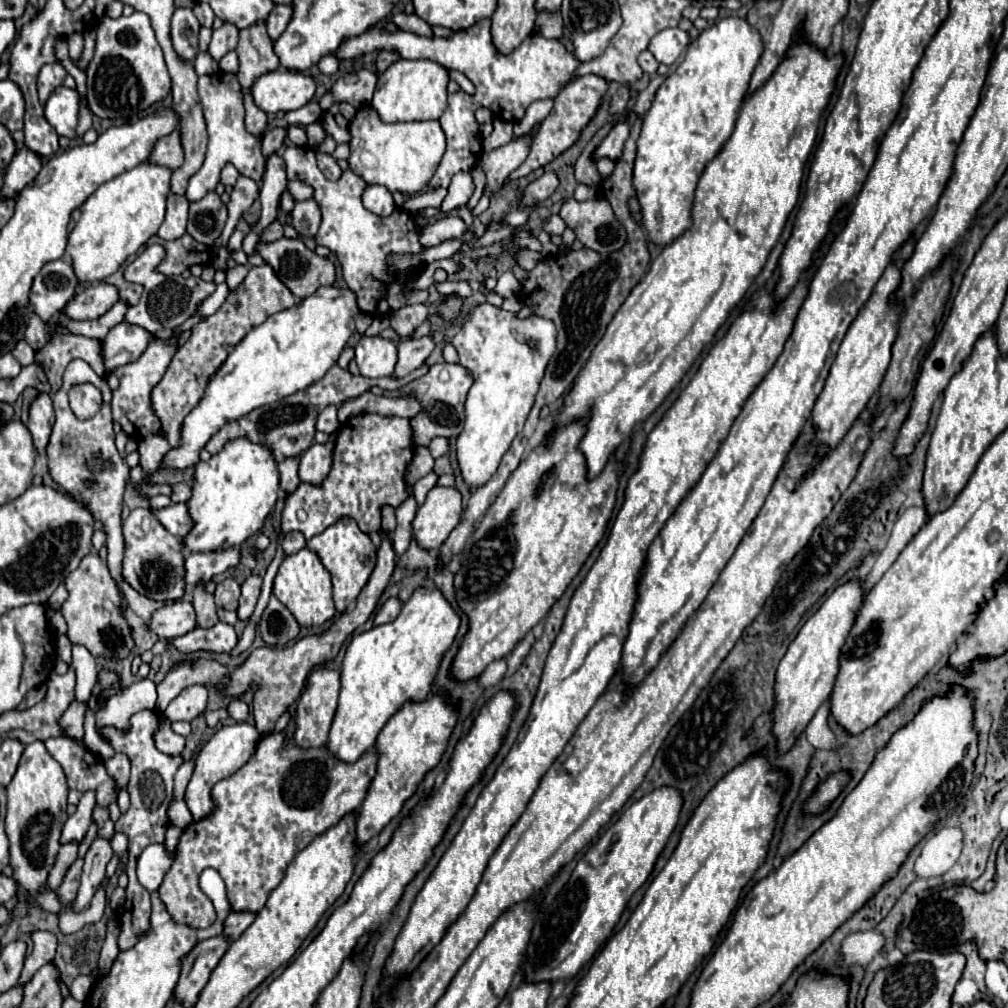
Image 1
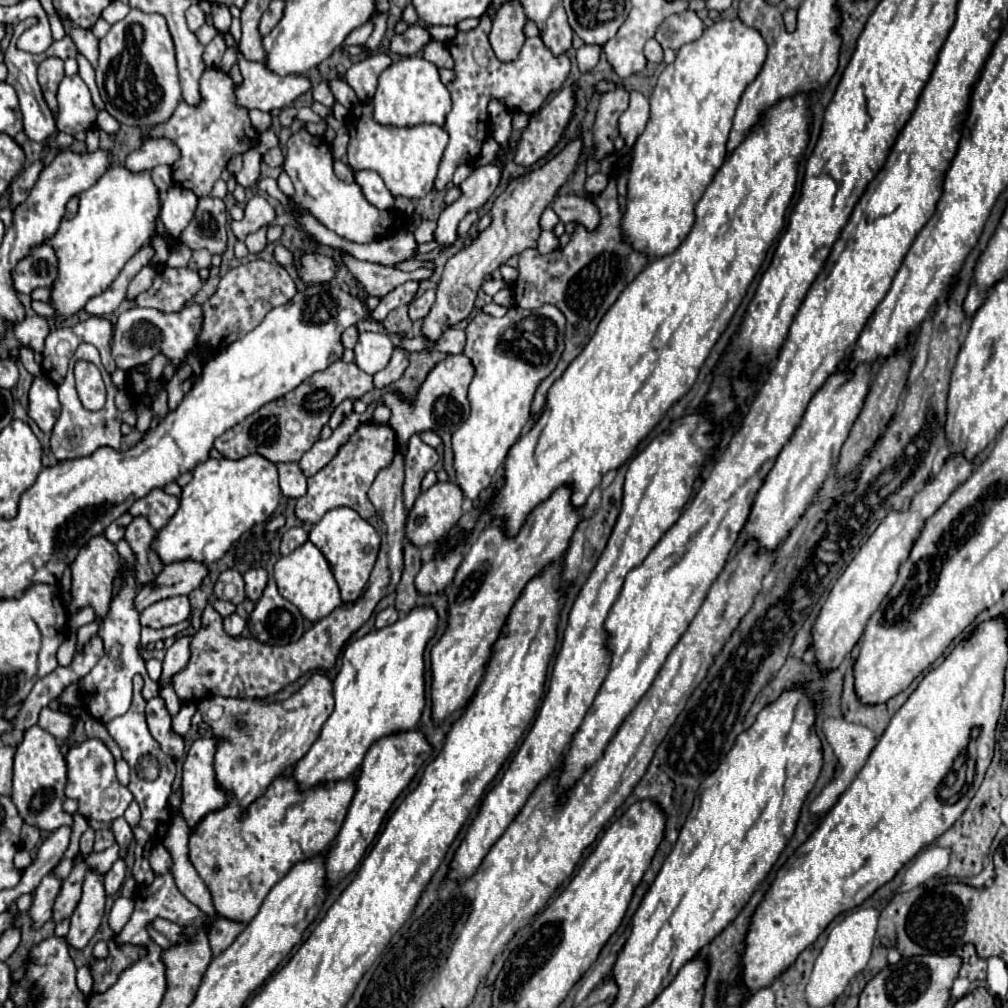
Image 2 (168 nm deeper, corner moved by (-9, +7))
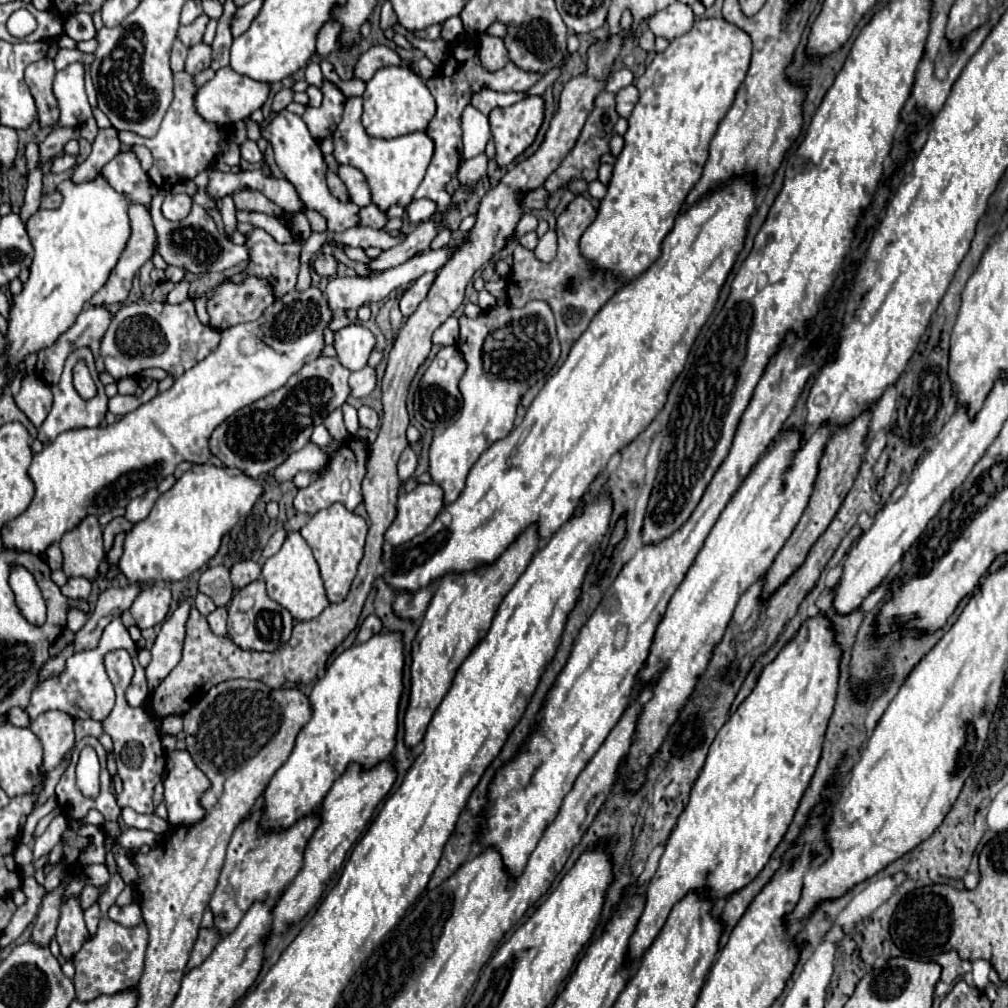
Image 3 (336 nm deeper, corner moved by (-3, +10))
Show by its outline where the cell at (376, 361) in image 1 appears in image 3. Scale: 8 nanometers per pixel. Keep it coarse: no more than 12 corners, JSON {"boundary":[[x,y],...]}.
{"boundary":[[359,323],[335,331],[337,357],[349,371],[369,361],[375,335]]}

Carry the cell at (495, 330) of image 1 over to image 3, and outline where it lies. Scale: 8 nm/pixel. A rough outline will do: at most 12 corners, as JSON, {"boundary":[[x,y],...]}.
{"boundary":[[545,301],[459,317],[461,417],[429,449],[445,505],[559,359]]}

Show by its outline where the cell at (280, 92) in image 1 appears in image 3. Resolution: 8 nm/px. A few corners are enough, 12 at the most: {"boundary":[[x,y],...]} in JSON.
{"boundary":[[223,67],[197,113],[229,127],[261,109],[271,85]]}

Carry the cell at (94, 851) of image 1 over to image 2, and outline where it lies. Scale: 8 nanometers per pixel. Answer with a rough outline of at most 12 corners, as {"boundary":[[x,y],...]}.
{"boundary":[[87,872],[65,938],[85,948],[105,912],[103,876]]}

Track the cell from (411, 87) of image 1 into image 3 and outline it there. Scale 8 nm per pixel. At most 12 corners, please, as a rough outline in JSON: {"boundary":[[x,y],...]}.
{"boundary":[[379,69],[363,93],[363,127],[391,139],[425,131],[435,97],[419,73]]}

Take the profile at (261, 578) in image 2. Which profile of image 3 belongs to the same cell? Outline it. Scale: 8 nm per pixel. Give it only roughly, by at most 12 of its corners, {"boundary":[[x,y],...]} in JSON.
{"boundary":[[255,561],[231,567],[231,583],[239,591],[261,577]]}

